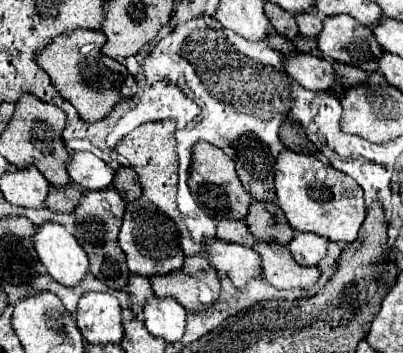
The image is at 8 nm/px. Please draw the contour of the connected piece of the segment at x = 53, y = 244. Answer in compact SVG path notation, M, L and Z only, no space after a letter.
M43 224L35 234L35 250L47 274L63 286L75 288L89 272L89 258L77 238L61 224Z

